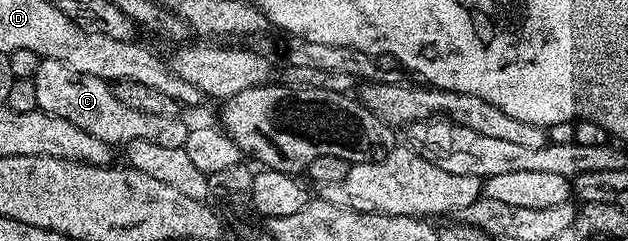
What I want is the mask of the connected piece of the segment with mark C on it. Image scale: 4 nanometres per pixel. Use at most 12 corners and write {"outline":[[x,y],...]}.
{"outline":[[41,59],[39,111],[127,146],[183,148],[179,115],[130,110],[109,81]]}

